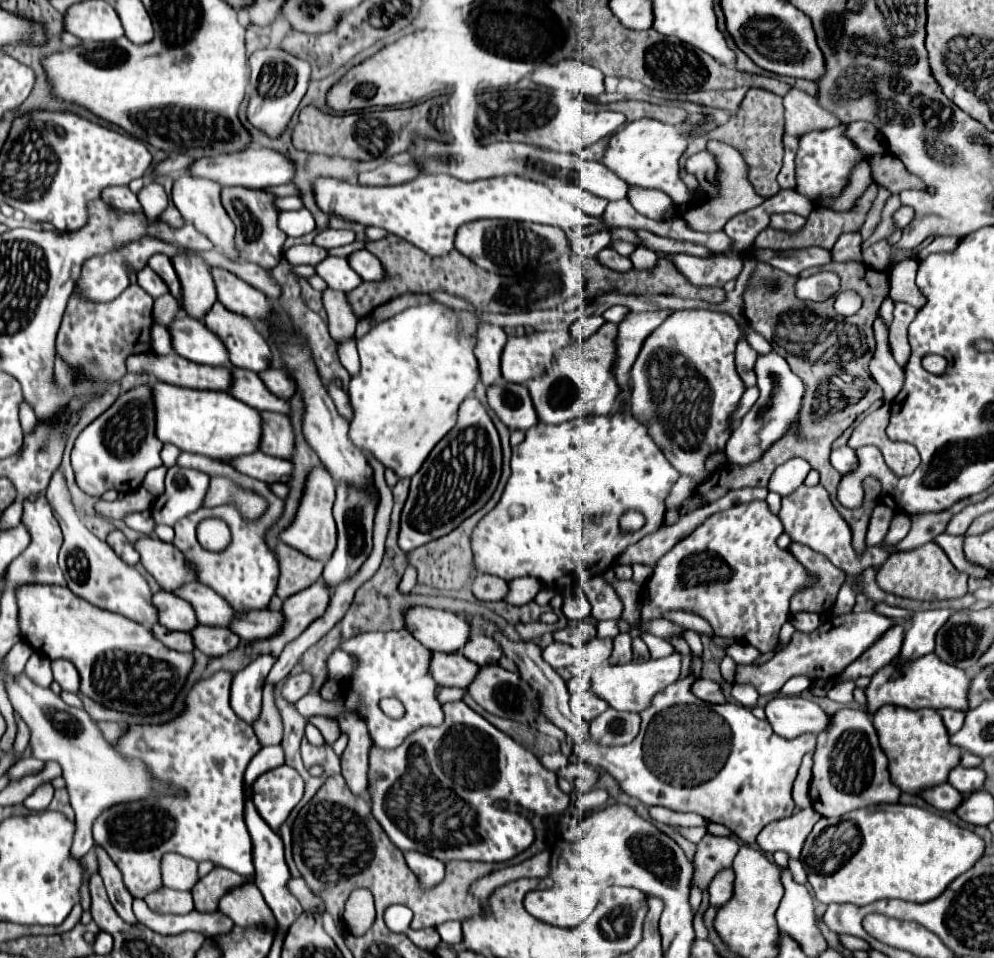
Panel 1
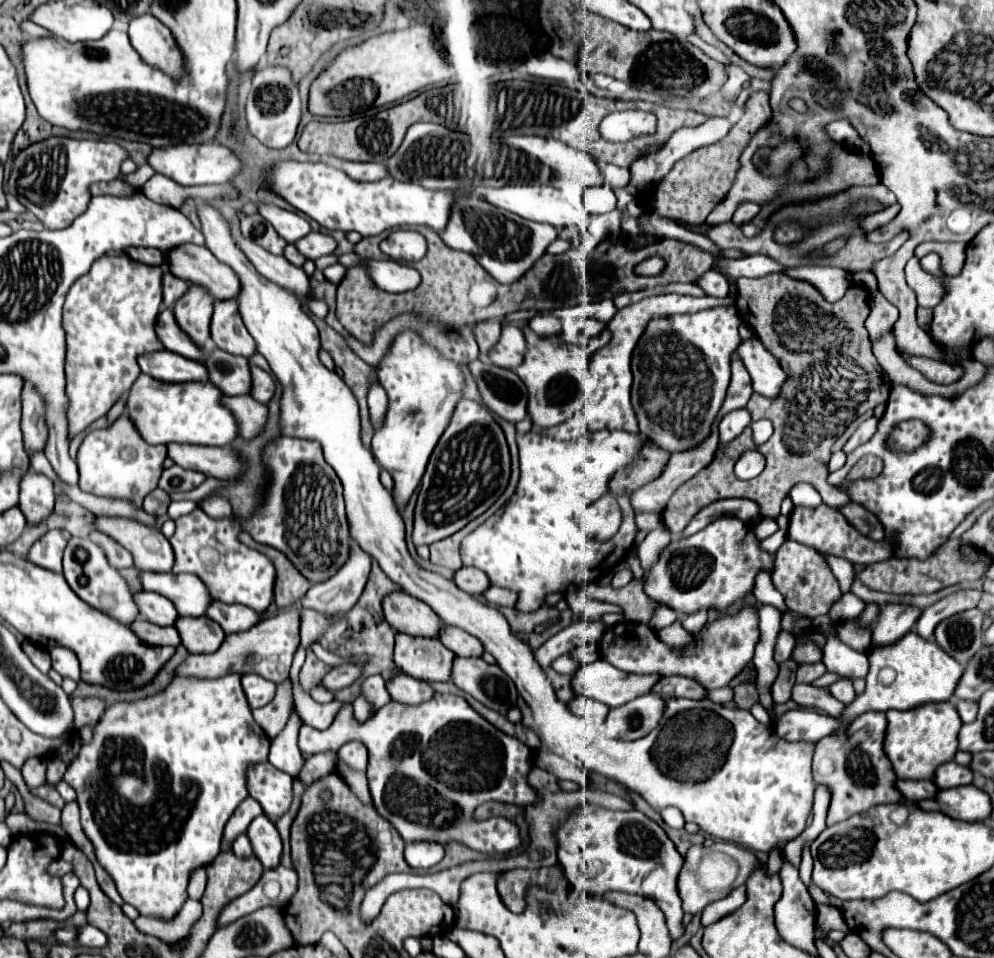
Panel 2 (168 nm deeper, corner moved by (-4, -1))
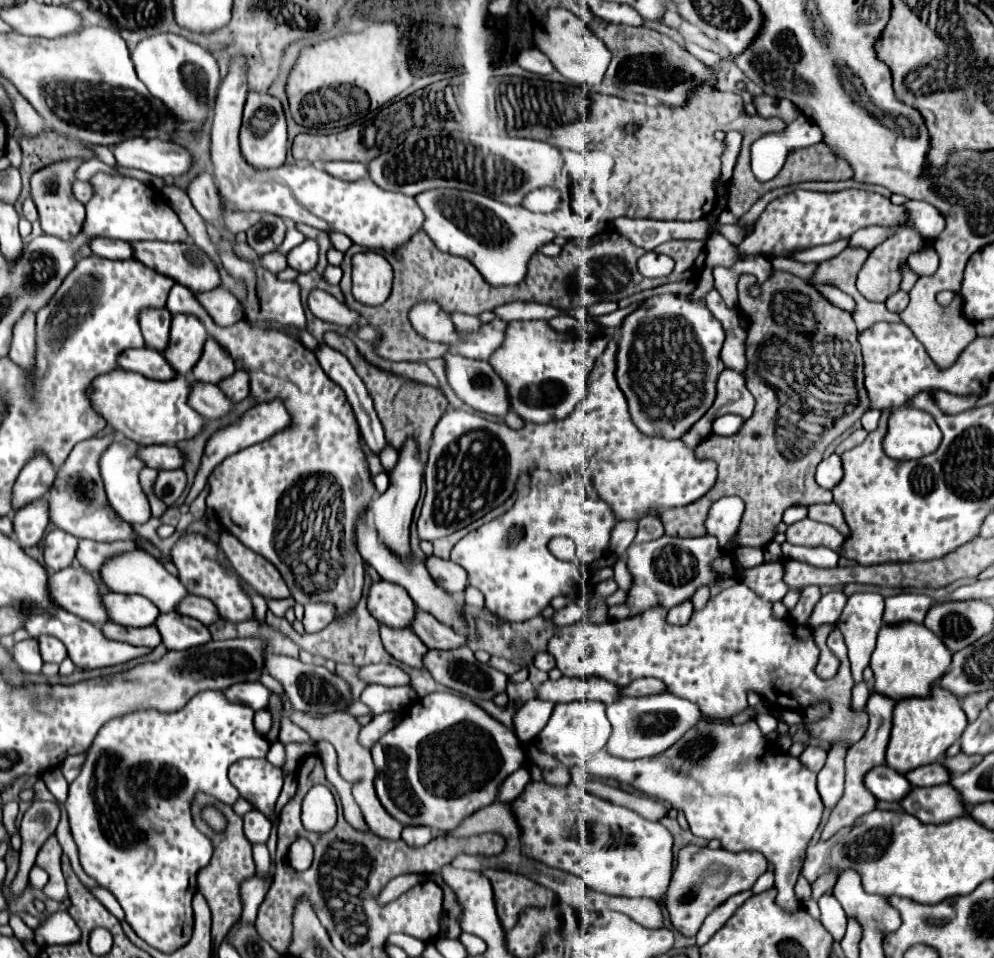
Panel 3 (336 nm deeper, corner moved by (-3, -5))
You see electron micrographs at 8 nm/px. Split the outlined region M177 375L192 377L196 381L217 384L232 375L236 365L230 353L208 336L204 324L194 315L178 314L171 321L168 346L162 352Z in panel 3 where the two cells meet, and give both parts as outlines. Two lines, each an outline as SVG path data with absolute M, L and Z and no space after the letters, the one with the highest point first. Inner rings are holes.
M178 314L171 321L168 346L162 352L177 375L192 377L208 332L194 315Z
M209 336L205 339L200 359L192 370L192 379L217 384L232 375L235 369L230 353Z

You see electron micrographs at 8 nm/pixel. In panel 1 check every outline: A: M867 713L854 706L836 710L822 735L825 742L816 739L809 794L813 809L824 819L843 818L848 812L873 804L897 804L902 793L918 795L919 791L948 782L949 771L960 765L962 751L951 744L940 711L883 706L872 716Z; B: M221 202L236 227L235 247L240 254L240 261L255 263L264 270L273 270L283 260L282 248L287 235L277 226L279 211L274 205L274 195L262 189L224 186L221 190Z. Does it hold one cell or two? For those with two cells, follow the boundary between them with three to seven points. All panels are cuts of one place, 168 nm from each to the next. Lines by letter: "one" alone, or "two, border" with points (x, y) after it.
A: two, border (871, 716), (871, 723), (877, 734), (878, 744), (887, 759), (890, 779), (902, 792)
B: one

